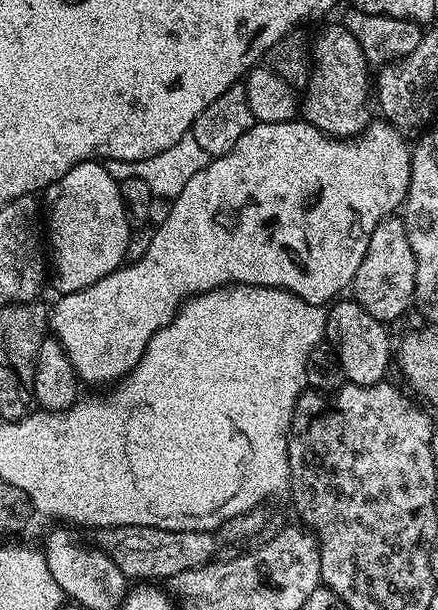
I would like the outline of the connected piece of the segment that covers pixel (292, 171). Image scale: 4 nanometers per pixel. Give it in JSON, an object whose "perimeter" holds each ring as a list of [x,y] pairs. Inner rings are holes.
{"perimeter":[[[291,120],[289,122],[260,122],[255,121],[251,130],[244,132],[236,144],[228,152],[211,157],[206,167],[200,169],[187,184],[179,195],[171,201],[171,212],[164,223],[153,227],[154,235],[148,244],[148,252],[140,256],[140,260],[123,264],[117,270],[113,270],[108,276],[96,280],[96,284],[88,284],[88,288],[80,288],[80,292],[61,295],[58,303],[52,306],[48,314],[48,326],[53,337],[64,348],[68,360],[72,364],[74,373],[83,383],[90,386],[106,386],[117,384],[129,374],[132,368],[144,356],[148,348],[148,340],[160,328],[164,328],[172,319],[183,302],[196,294],[206,294],[209,290],[215,290],[221,286],[237,284],[240,286],[268,286],[291,290],[300,300],[308,304],[316,304],[325,307],[333,303],[339,297],[342,289],[349,287],[356,276],[356,268],[360,268],[360,260],[364,260],[364,252],[368,252],[368,240],[372,240],[372,232],[386,218],[395,213],[394,210],[406,201],[406,193],[410,187],[410,156],[411,147],[406,146],[403,131],[391,126],[385,120],[374,120],[367,125],[361,134],[355,134],[353,138],[331,138],[328,134],[322,134],[315,126],[305,120]]]}

